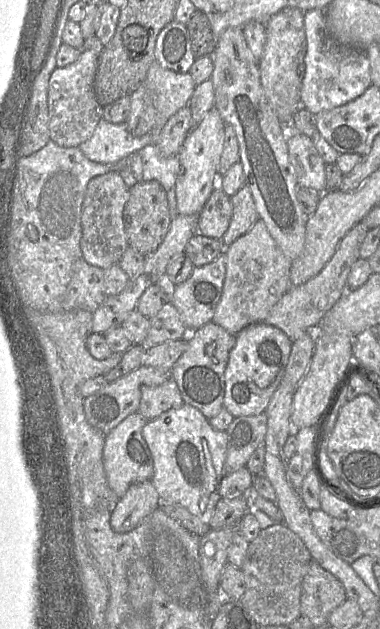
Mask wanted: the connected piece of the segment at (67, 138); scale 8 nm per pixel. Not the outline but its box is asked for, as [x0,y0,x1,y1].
[48,49,102,147]

